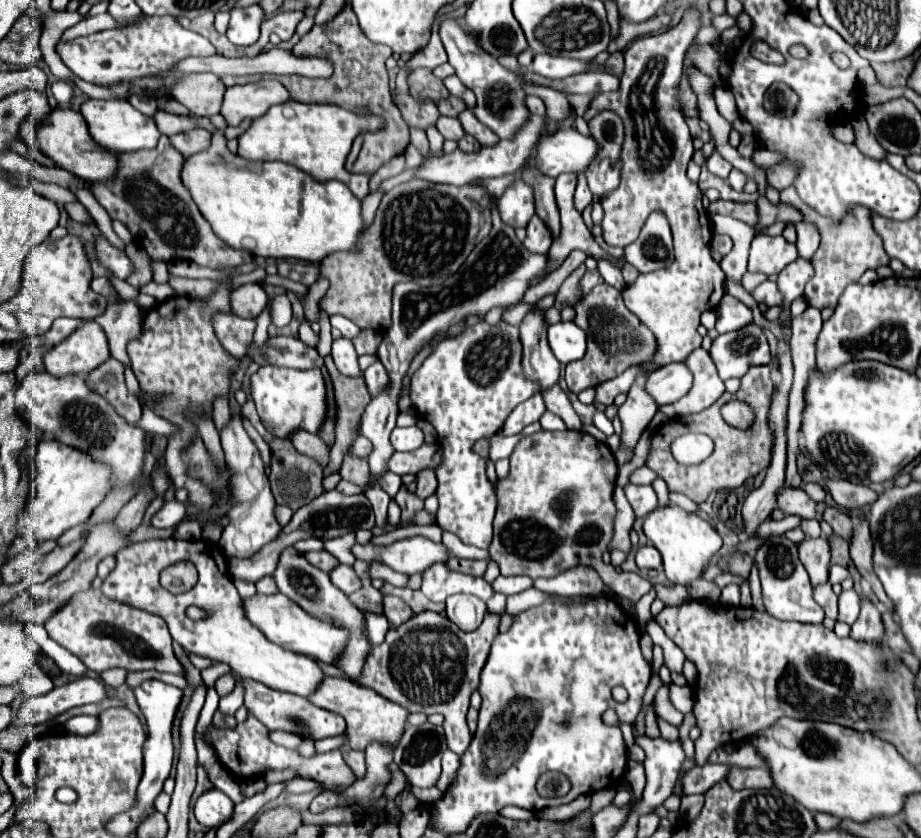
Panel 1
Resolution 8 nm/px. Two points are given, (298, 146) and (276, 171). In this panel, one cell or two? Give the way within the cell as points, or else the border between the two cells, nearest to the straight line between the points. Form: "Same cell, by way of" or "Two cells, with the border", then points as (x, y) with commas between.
Two cells, with the border (238, 153), (245, 160), (279, 161), (285, 162), (285, 164), (292, 164), (321, 182), (332, 179), (340, 180), (359, 198)

